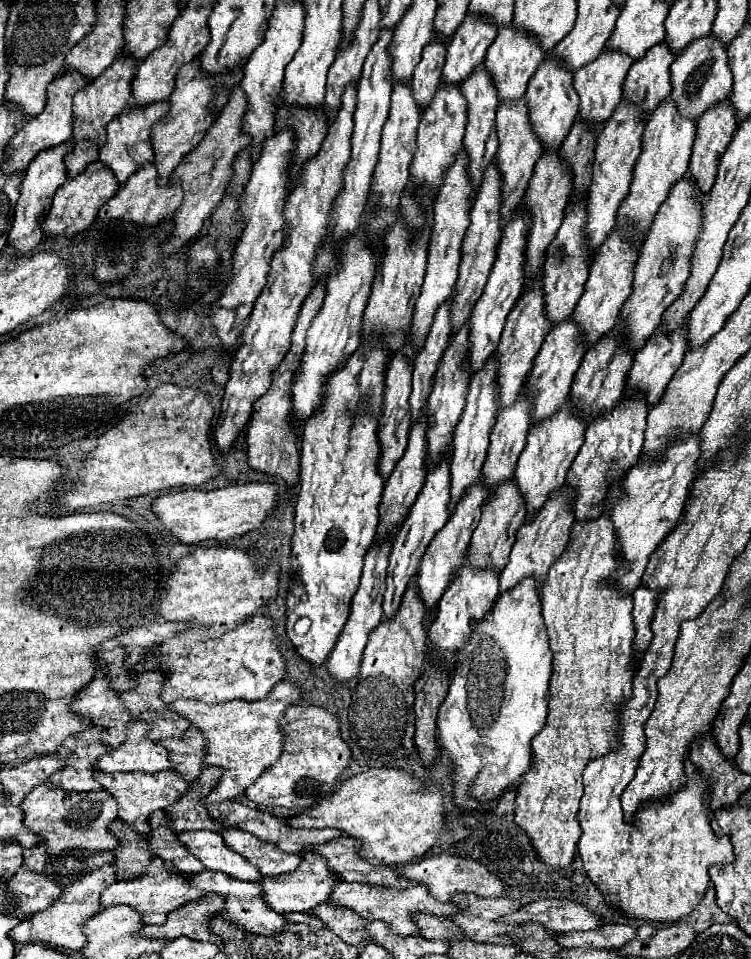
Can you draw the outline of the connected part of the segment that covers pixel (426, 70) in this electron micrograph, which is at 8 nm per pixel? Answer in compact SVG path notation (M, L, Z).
M435 36L421 54L421 62L415 66L413 72L413 92L417 94L417 102L425 106L429 102L429 94L437 90L441 84L441 74L445 66L445 54L447 54L447 42Z

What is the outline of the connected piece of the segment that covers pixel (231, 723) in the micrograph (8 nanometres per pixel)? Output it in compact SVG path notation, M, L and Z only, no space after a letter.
M283 680L269 692L267 698L255 702L229 700L229 702L219 702L215 706L209 706L203 700L181 698L169 706L171 710L181 712L193 726L203 730L207 738L205 762L209 766L221 766L225 770L217 788L203 800L205 804L237 798L263 774L263 770L267 770L279 760L285 744L285 734L281 732L281 718L285 710L293 704L299 704L301 698L303 698L301 688L297 688L289 680Z

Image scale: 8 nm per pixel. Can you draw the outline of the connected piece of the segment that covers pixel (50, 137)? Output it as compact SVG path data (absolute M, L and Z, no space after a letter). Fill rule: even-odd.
M75 70L63 72L57 80L53 80L53 82L49 84L47 104L45 104L43 112L37 114L37 116L33 116L33 118L21 128L21 132L17 134L17 138L13 138L13 142L9 142L9 150L7 150L7 158L9 158L9 160L5 160L5 172L7 172L7 174L13 172L15 168L25 170L25 168L29 166L29 162L31 162L41 150L53 148L53 146L57 146L57 144L61 144L61 142L67 142L67 140L73 136L73 134L71 134L71 130L73 130L73 120L75 120L75 118L73 118L73 96L75 96L79 90L85 90L87 84L89 84L89 80L87 80L83 74L75 72Z

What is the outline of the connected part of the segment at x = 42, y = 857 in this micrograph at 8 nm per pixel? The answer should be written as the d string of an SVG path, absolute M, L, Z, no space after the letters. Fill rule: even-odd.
M35 846L35 848L25 850L25 866L33 872L41 872L45 868L47 860L49 860L49 854L47 854L45 846Z

